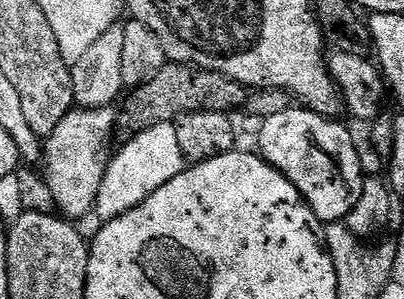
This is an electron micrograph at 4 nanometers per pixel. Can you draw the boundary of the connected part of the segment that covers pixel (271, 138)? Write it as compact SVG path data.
M293 106L290 110L282 110L282 114L274 114L274 118L266 118L258 139L259 155L299 190L324 226L347 221L354 206L358 206L358 198L362 198L366 179L356 140L351 130L340 122L309 112L303 106Z

